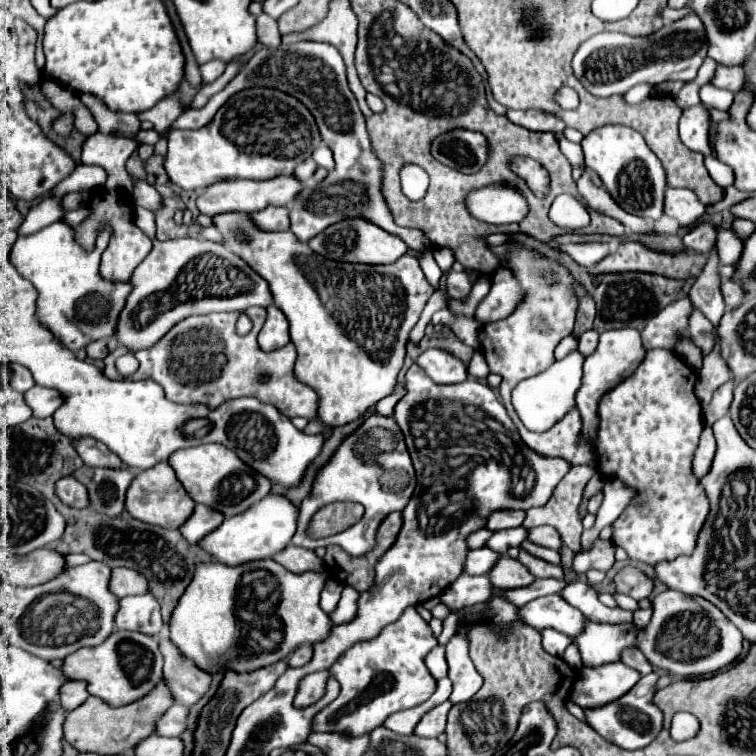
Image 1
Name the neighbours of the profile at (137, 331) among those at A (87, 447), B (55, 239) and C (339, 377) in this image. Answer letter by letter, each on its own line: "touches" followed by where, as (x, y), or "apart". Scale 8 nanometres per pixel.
A: apart
B: touches (122, 308)
C: touches (253, 270)

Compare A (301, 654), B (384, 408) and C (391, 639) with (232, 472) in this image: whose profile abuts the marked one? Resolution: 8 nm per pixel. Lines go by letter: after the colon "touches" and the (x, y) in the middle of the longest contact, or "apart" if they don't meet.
A: apart
B: apart
C: apart

